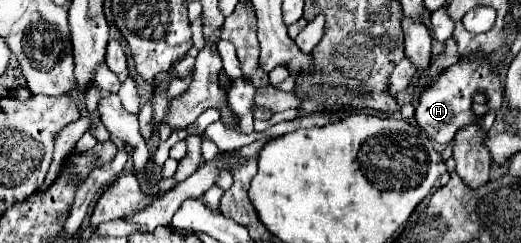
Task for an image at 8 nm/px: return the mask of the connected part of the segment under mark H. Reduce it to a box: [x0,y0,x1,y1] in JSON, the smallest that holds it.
[416,58,504,144]

